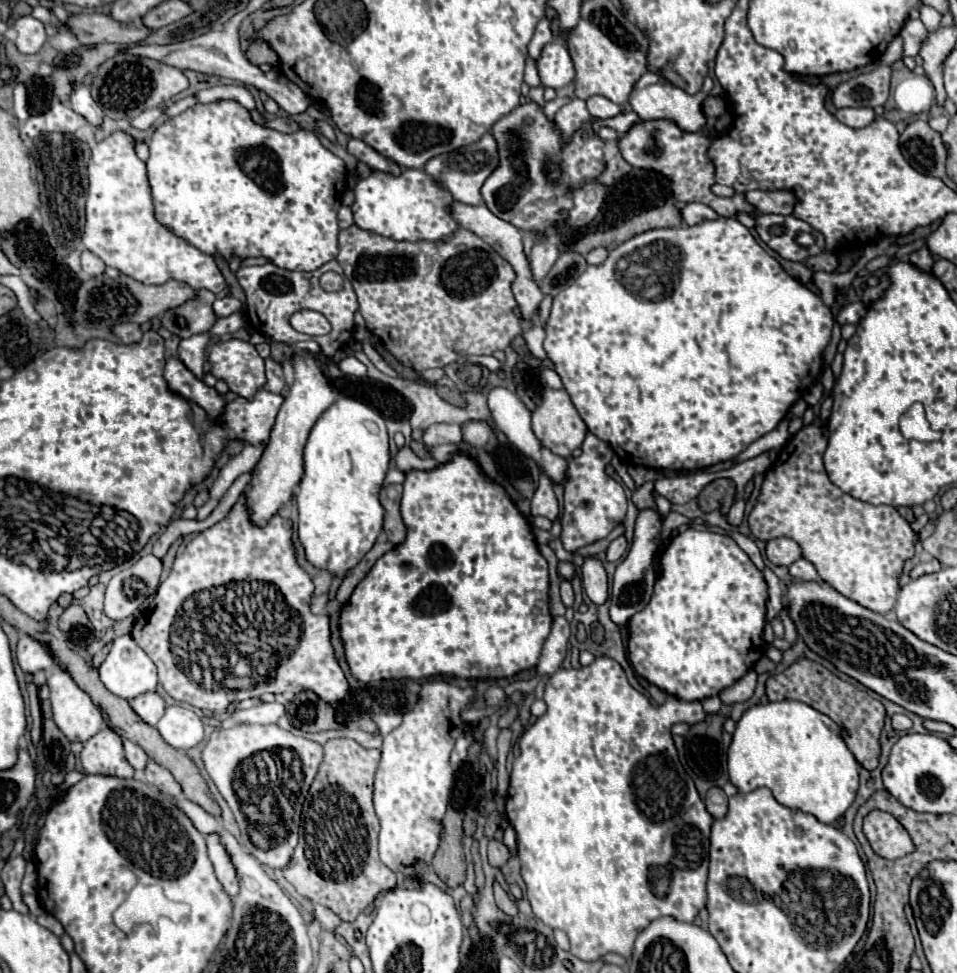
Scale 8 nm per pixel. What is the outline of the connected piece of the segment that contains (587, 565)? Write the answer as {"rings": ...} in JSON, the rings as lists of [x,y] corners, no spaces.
{"rings":[[[588,557],[582,567],[582,585],[584,593],[594,605],[602,605],[608,599],[608,579],[602,563],[594,557]]]}

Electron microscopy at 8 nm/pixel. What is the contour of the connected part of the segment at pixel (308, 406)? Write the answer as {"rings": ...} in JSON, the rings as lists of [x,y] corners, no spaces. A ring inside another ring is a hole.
{"rings":[[[294,353],[292,355],[292,367],[294,367],[294,383],[288,387],[288,395],[284,397],[284,403],[274,419],[274,427],[270,431],[270,439],[264,445],[264,453],[260,461],[252,467],[248,489],[242,493],[246,499],[246,511],[254,525],[262,527],[266,525],[290,499],[294,493],[294,487],[300,483],[304,467],[302,467],[302,449],[306,445],[306,439],[310,435],[310,429],[314,427],[316,419],[334,403],[334,391],[322,373],[320,363],[310,353]]]}

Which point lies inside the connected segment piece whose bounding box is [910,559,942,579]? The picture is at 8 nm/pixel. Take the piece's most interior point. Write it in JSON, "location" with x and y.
{"location":[930,566]}

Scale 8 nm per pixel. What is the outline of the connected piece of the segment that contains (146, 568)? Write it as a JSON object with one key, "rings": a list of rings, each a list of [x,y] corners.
{"rings":[[[144,555],[136,565],[122,571],[116,581],[108,583],[104,613],[112,621],[130,617],[150,595],[156,593],[162,575],[162,561],[154,555]]]}

